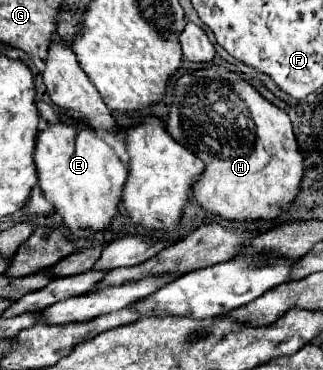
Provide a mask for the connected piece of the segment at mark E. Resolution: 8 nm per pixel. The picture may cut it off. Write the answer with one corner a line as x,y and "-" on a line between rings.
63,122
49,124
49,128
37,138
35,164
45,198
75,236
79,230
91,228
93,232
101,232
111,226
123,202
127,168
117,158
113,148
95,134
95,130
73,130
73,126

